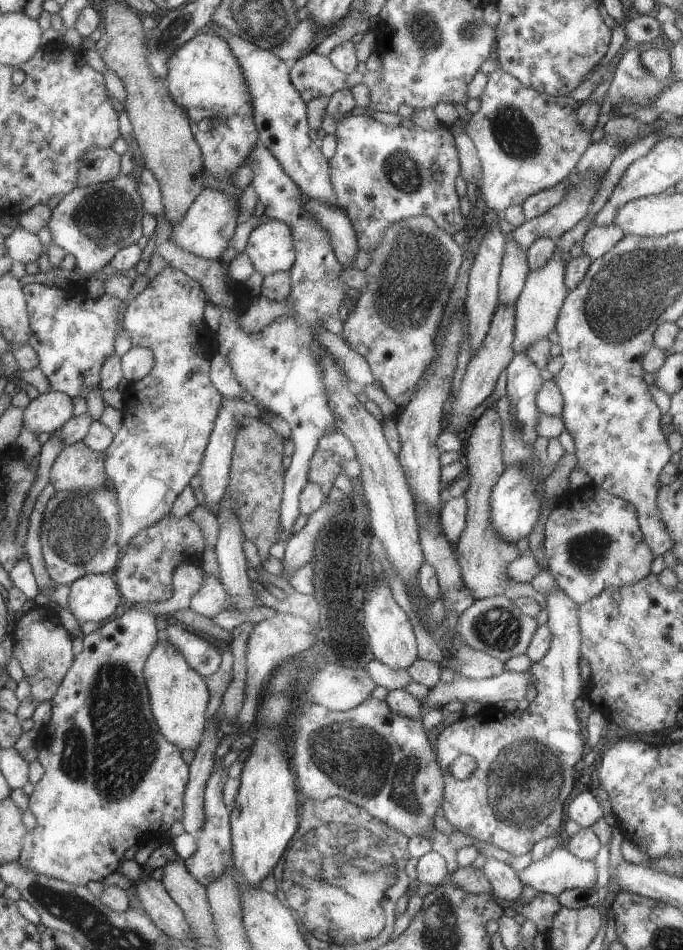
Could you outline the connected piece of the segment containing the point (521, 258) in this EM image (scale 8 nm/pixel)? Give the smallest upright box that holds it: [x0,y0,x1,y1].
[499,234,530,306]

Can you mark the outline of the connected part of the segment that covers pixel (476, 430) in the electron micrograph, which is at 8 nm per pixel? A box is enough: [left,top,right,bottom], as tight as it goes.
[455,408,547,610]

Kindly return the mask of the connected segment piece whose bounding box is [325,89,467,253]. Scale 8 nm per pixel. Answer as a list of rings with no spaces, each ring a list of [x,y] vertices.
[[[340,90],[330,96],[330,101],[326,108],[325,116],[331,115],[337,122],[335,136],[338,139],[338,145],[336,146],[336,153],[329,160],[330,180],[332,180],[336,196],[338,196],[338,204],[342,206],[342,209],[346,212],[346,215],[348,218],[350,218],[354,232],[356,232],[356,238],[358,238],[358,248],[360,248],[360,251],[369,253],[370,250],[378,248],[378,246],[380,246],[380,242],[384,240],[384,230],[386,230],[390,224],[394,224],[394,222],[400,222],[400,220],[406,220],[406,218],[410,217],[421,215],[429,216],[434,222],[436,222],[436,225],[441,230],[444,230],[446,234],[450,234],[450,236],[456,235],[458,232],[464,230],[467,220],[461,213],[460,197],[456,192],[455,184],[458,174],[461,174],[460,162],[458,160],[458,150],[456,150],[456,144],[454,144],[454,136],[452,136],[450,128],[440,125],[436,126],[436,128],[432,128],[432,130],[424,130],[420,128],[420,126],[415,125],[414,128],[410,130],[410,128],[404,128],[404,126],[401,125],[386,126],[378,122],[376,118],[372,118],[372,116],[352,116],[350,112],[354,107],[356,107],[356,102],[351,90]]]

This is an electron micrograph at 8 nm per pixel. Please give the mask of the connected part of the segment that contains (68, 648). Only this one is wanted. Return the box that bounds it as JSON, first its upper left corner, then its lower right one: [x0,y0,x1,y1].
[12,606,75,705]

